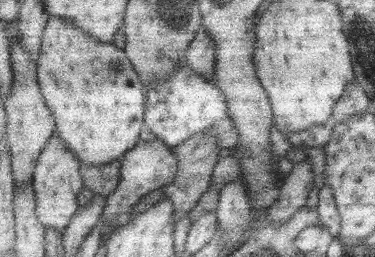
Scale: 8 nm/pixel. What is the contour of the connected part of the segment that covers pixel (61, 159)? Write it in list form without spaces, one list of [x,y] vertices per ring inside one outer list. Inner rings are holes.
[[[54,133],[46,140],[46,144],[40,150],[30,182],[34,192],[35,217],[45,229],[61,233],[65,230],[68,220],[77,211],[76,197],[83,186],[79,175],[79,165],[80,162],[76,160],[76,156]]]

